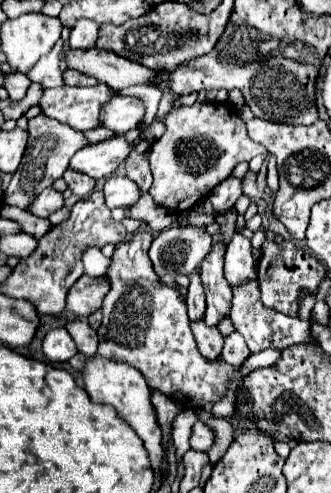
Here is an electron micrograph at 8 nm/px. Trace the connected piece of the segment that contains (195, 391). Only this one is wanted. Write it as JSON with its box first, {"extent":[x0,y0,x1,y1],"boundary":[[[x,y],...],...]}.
{"extent":[97,232,243,408],"boundary":[[[135,232],[125,238],[111,258],[107,278],[111,290],[103,300],[103,322],[97,330],[99,334],[99,358],[119,360],[139,368],[149,384],[163,394],[171,396],[183,408],[201,408],[205,402],[215,404],[227,392],[227,384],[233,374],[241,372],[243,366],[231,368],[231,364],[221,360],[207,360],[199,354],[193,334],[189,330],[189,316],[185,302],[175,288],[169,288],[157,280],[147,248],[153,242],[151,232]]]}

